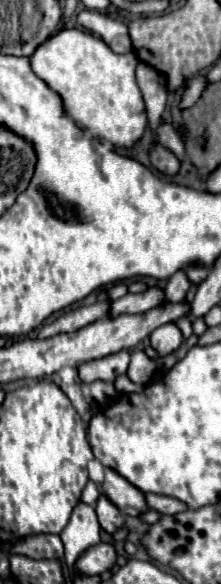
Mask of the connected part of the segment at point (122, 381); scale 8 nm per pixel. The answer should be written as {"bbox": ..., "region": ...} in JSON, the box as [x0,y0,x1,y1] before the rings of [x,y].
{"bbox":[114,374,144,393],"region":[[[126,374],[118,376],[114,381],[116,390],[120,393],[133,393],[141,392],[144,388],[143,385],[132,382]]]}

